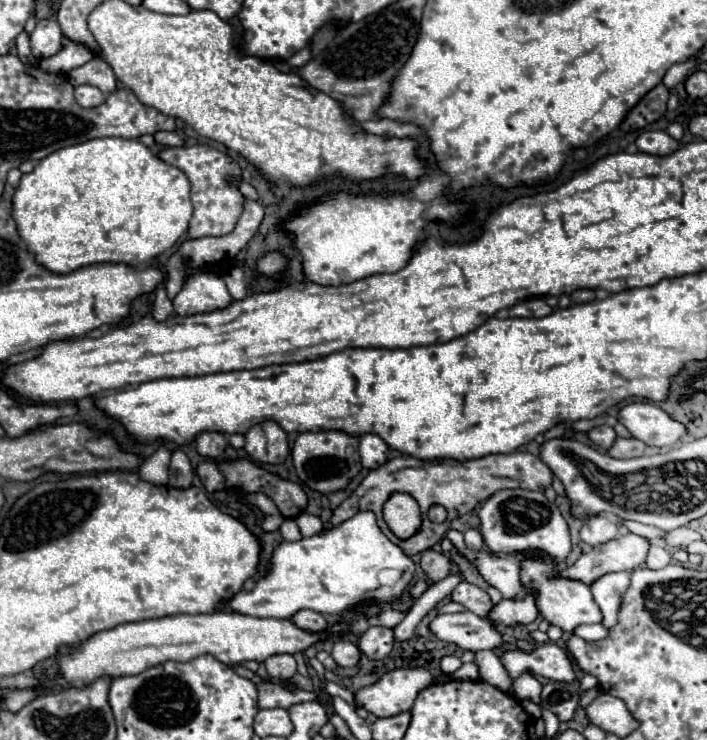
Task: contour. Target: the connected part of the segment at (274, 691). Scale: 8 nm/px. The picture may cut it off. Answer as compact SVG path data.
M275 680L259 682L257 692L259 692L259 708L291 708L293 704L299 704L299 702L317 700L313 692L289 690Z

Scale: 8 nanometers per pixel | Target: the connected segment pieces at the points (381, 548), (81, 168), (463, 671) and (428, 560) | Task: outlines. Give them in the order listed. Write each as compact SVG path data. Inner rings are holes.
M359 512L341 526L331 528L327 534L315 534L299 542L283 542L273 552L271 562L269 574L261 578L251 592L239 592L231 600L229 606L235 612L259 618L291 618L305 608L321 614L351 614L359 604L383 606L399 600L415 574L415 562L381 532L373 512Z
M93 138L93 140L81 142L81 144L73 144L73 146L51 152L49 156L39 160L39 164L29 174L21 176L19 186L15 188L13 210L11 210L11 216L17 224L17 232L19 232L21 240L25 242L27 250L35 254L37 264L41 264L43 268L47 268L53 274L69 274L71 270L77 270L83 266L107 264L107 262L109 264L127 264L127 266L145 264L145 262L153 260L155 256L163 254L165 250L169 250L187 232L191 214L193 214L193 206L191 206L191 190L189 190L187 176L179 168L161 162L147 146L139 144L137 140L125 140L125 138Z
M471 662L471 664L463 664L457 672L451 674L451 678L455 678L455 680L475 680L477 674L479 674L479 670L477 670L477 666Z
M425 550L423 558L421 558L421 568L425 570L425 574L429 576L431 582L439 582L443 578L449 576L451 572L451 562L445 554L441 552L433 552L433 550Z

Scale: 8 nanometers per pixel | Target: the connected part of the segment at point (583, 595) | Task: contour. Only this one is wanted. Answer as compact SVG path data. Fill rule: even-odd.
M517 556L517 560L521 562L521 568L523 568L523 586L525 586L525 590L537 594L539 612L553 626L559 626L563 632L573 632L581 624L595 624L595 622L603 620L603 614L601 614L597 602L593 600L593 594L591 594L589 586L579 584L577 580L557 578L555 576L557 566L551 564L547 558L543 558L543 560L525 560L523 556Z

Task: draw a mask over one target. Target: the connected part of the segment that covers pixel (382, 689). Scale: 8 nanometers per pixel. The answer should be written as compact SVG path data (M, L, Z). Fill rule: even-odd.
M397 668L379 682L355 692L355 706L365 708L377 718L407 712L417 694L431 686L433 674L427 668Z

